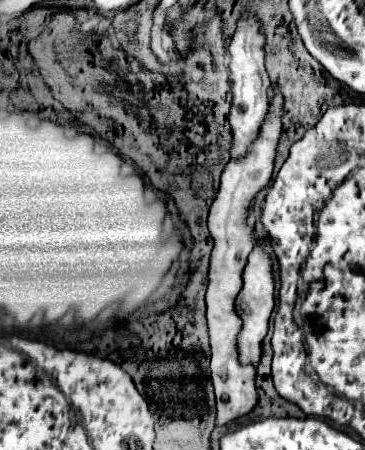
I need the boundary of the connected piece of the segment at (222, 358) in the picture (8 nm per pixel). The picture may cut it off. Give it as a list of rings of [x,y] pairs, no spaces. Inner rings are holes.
[[[270,88],[270,108],[264,118],[264,124],[260,126],[260,136],[252,142],[252,148],[248,148],[248,156],[244,160],[230,160],[222,172],[220,178],[220,190],[216,200],[210,206],[208,216],[208,228],[214,240],[214,248],[210,254],[210,272],[208,272],[208,292],[206,292],[206,306],[208,306],[208,332],[210,332],[210,344],[212,344],[212,384],[216,392],[216,426],[224,426],[232,420],[238,420],[254,410],[258,404],[258,392],[254,386],[254,368],[242,366],[238,362],[238,350],[236,350],[236,336],[240,332],[242,320],[234,310],[234,300],[242,288],[242,270],[246,266],[246,258],[252,252],[252,226],[248,224],[248,216],[254,204],[256,194],[268,186],[272,172],[274,172],[274,160],[276,160],[276,146],[282,134],[282,114],[284,114],[284,102],[282,94],[276,88]]]

